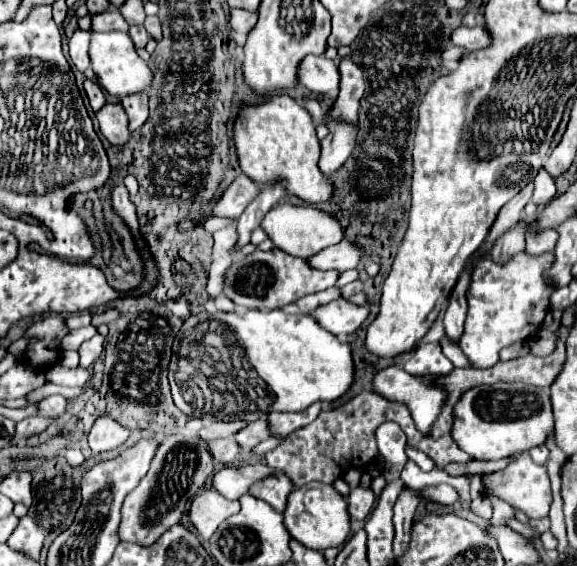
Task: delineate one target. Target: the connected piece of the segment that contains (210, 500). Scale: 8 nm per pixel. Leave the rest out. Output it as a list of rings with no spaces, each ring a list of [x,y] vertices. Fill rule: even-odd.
[[[207,488],[205,492],[201,492],[193,498],[189,514],[191,514],[191,522],[199,530],[201,538],[209,540],[213,536],[213,532],[219,528],[219,524],[223,520],[227,520],[229,516],[237,514],[239,510],[241,510],[239,500],[235,500],[235,502],[227,500],[217,490]]]

